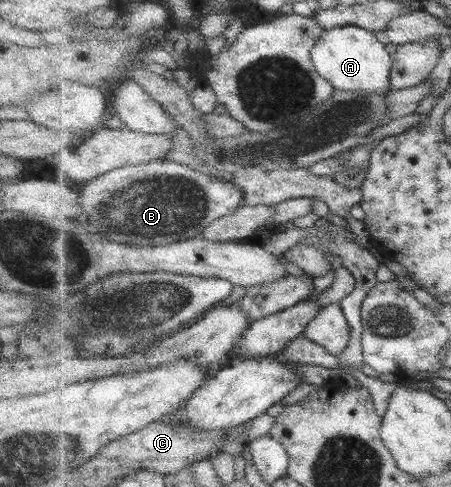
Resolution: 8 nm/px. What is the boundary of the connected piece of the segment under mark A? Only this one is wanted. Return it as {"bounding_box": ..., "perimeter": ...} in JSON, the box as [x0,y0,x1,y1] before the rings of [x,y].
{"bounding_box":[312,25,394,93],"perimeter":[[[356,25],[336,27],[324,31],[312,49],[316,70],[339,91],[363,93],[390,93],[390,79],[394,56],[387,51],[372,31]]]}

